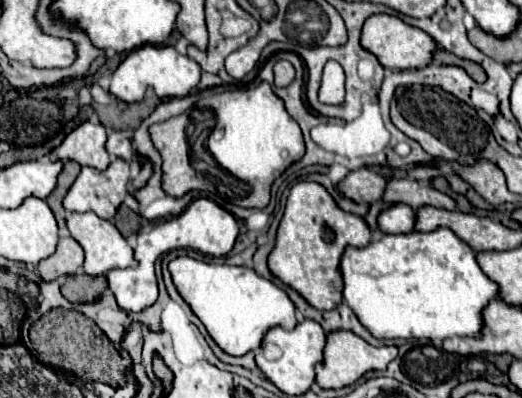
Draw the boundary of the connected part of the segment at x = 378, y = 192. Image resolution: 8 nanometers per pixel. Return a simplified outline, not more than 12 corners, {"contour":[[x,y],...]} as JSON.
{"contour":[[367,168],[349,172],[337,184],[345,198],[373,204],[387,180]]}

